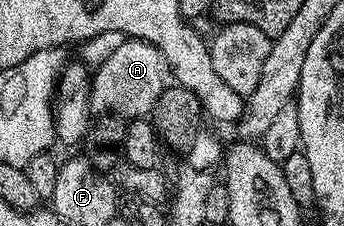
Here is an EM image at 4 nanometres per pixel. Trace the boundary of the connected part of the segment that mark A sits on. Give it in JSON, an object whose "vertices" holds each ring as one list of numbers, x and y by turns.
{"vertices":[[127,38,104,63,93,69,90,81,90,111,94,114,121,116,127,121,151,115,160,98,164,81,164,61,154,45]]}

